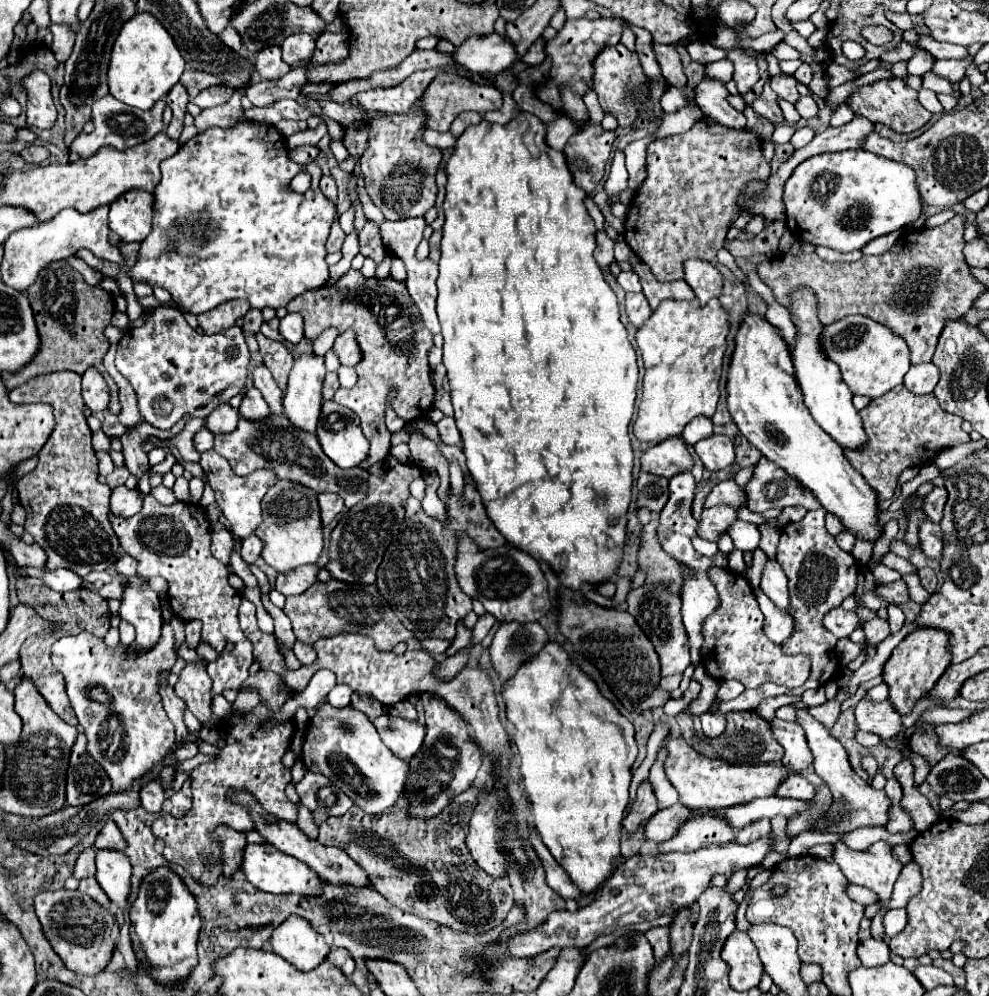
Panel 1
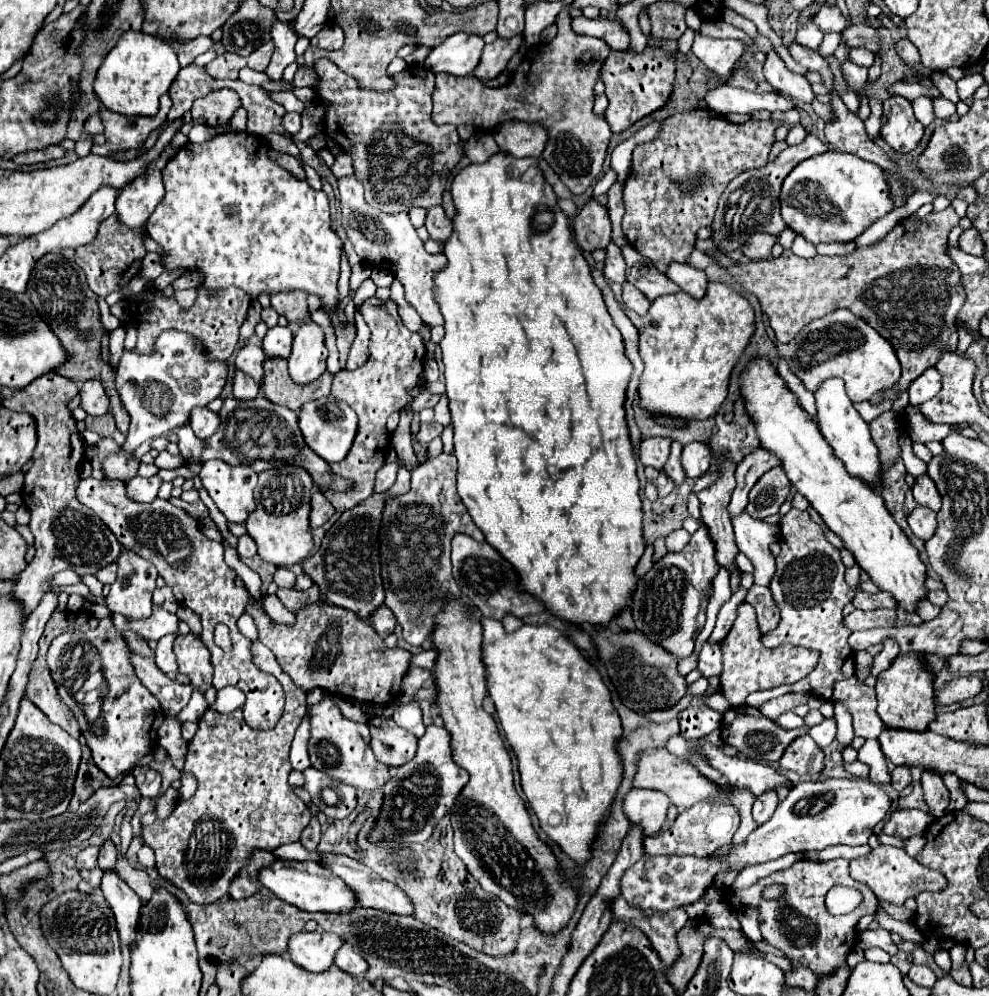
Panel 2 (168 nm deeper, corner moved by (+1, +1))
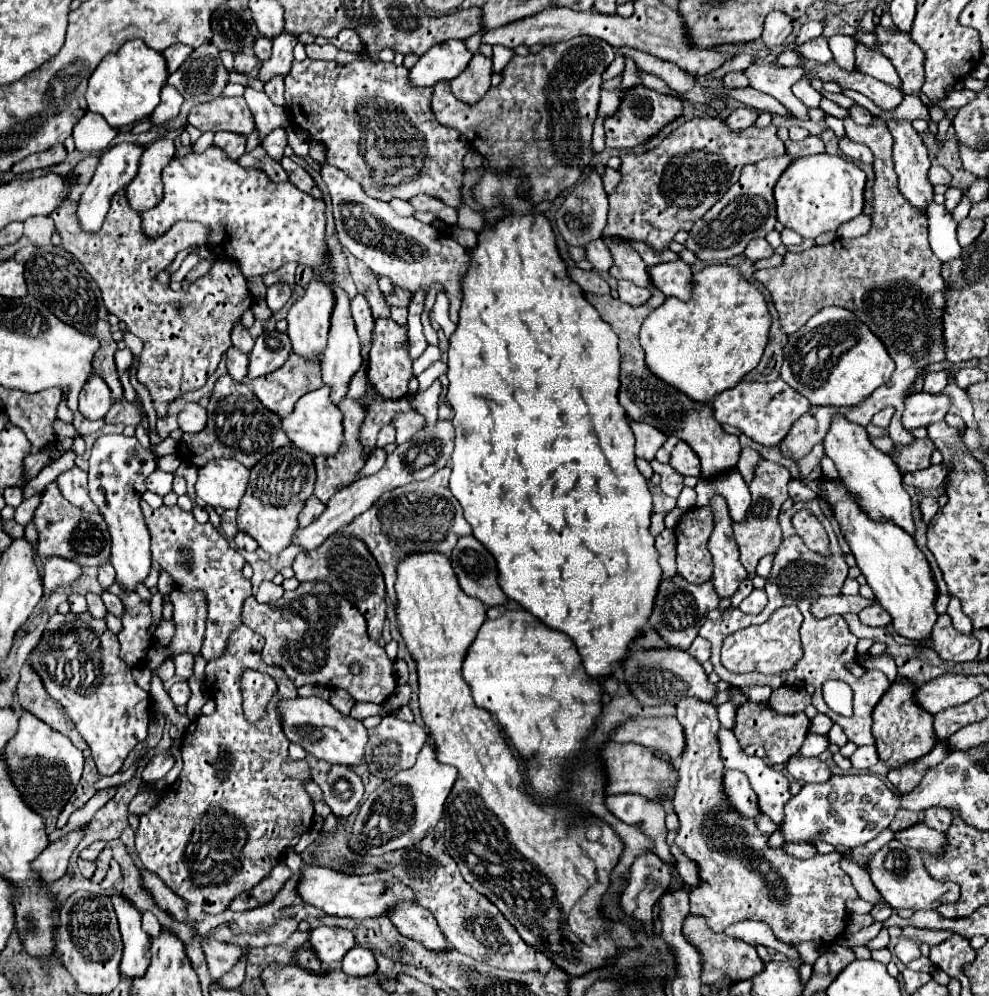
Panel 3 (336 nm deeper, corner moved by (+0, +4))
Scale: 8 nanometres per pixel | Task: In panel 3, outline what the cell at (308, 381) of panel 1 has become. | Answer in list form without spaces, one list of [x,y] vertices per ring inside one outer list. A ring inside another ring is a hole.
[[[312,279],[308,289],[304,291],[304,295],[300,299],[296,299],[296,303],[288,311],[286,319],[288,319],[288,337],[292,341],[292,349],[296,355],[300,355],[302,359],[306,359],[310,363],[318,363],[320,355],[326,347],[332,305],[334,305],[334,295],[332,295],[330,287],[320,283],[320,279]]]

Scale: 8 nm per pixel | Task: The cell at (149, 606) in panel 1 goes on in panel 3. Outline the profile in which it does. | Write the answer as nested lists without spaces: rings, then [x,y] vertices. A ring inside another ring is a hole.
[[[100,435],[92,447],[90,471],[88,471],[88,489],[90,499],[100,507],[102,517],[108,523],[112,537],[112,565],[116,569],[116,583],[124,589],[126,595],[134,593],[140,583],[146,581],[152,555],[150,555],[150,535],[140,511],[140,497],[146,491],[144,481],[156,469],[156,455],[146,451],[136,435]]]

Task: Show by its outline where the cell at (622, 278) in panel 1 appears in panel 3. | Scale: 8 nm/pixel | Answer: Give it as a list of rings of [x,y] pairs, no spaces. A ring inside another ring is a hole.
[[[602,239],[586,245],[586,255],[588,255],[588,261],[594,265],[596,271],[608,273],[608,267],[612,265],[612,255],[610,255],[610,249],[606,247],[606,243]]]

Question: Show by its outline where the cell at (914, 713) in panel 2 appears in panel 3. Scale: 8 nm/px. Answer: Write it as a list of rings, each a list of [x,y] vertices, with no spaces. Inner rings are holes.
[[[898,677],[896,681],[890,683],[888,691],[884,693],[884,699],[880,699],[880,703],[874,709],[872,735],[876,739],[876,749],[878,749],[880,759],[890,769],[926,755],[936,741],[936,733],[934,733],[934,725],[932,725],[934,719],[932,719],[932,715],[928,715],[928,711],[924,711],[922,707],[916,707],[916,703],[912,699],[912,691],[916,691],[916,685],[908,679]]]

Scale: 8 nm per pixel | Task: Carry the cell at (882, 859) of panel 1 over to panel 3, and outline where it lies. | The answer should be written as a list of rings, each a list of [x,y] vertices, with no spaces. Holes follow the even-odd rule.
[[[890,841],[872,859],[868,859],[868,873],[882,893],[882,897],[896,909],[936,909],[942,903],[952,903],[960,897],[960,887],[956,883],[936,881],[922,863],[920,851],[904,847],[900,841]]]

